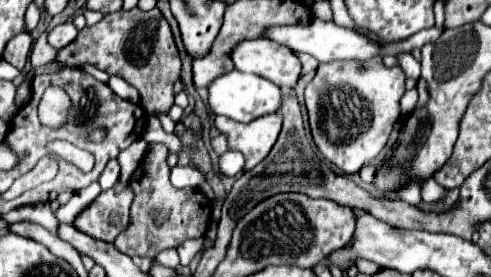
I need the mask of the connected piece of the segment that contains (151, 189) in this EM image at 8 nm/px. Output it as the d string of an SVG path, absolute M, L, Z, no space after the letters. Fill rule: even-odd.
M149 146L147 154L145 154L145 160L139 164L139 168L135 170L135 174L129 180L129 184L135 190L135 202L131 206L129 226L117 236L115 246L123 254L127 254L130 257L140 256L153 259L155 254L159 254L161 250L177 248L177 246L181 246L183 240L189 240L189 238L203 238L205 232L207 232L207 224L211 220L211 202L209 202L209 198L201 190L189 190L189 188L177 190L177 188L173 188L171 182L169 182L169 168L167 168L165 156L167 156L167 148L165 146ZM131 234L139 236L137 242L135 242L135 238L131 240Z

